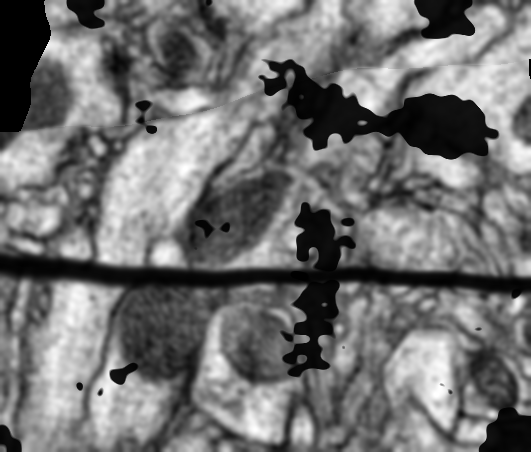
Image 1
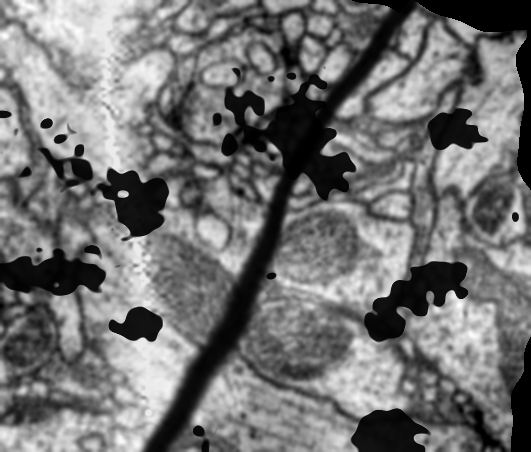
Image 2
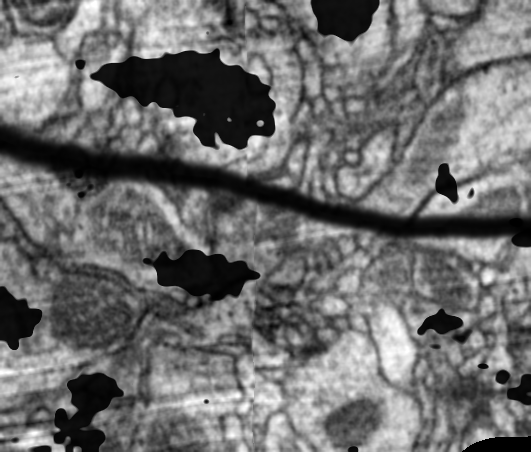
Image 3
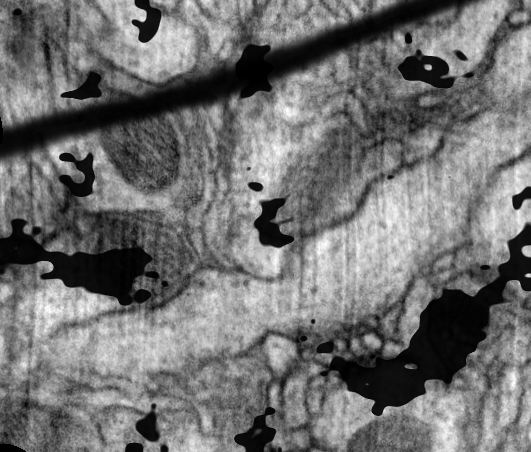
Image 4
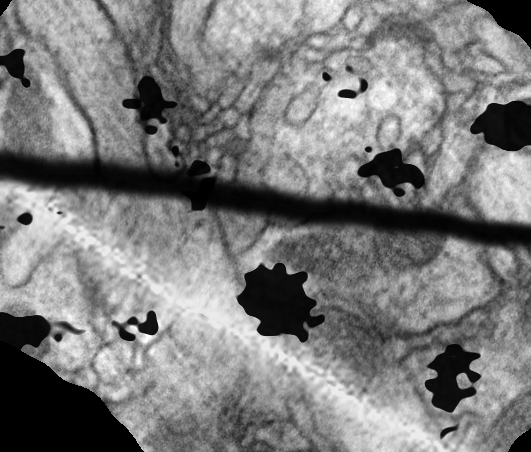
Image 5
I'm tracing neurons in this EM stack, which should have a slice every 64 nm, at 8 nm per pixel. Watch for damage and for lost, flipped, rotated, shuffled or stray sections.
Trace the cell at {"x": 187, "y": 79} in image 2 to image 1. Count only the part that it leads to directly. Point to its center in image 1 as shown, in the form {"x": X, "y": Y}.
{"x": 455, "y": 202}

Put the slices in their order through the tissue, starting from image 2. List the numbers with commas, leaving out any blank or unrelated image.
2, 1, 4, 5, 3

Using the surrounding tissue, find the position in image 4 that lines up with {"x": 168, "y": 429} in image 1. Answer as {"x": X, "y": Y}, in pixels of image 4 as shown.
{"x": 51, "y": 233}

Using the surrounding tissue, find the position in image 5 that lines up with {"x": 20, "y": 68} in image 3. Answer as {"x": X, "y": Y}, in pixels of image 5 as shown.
{"x": 527, "y": 187}

